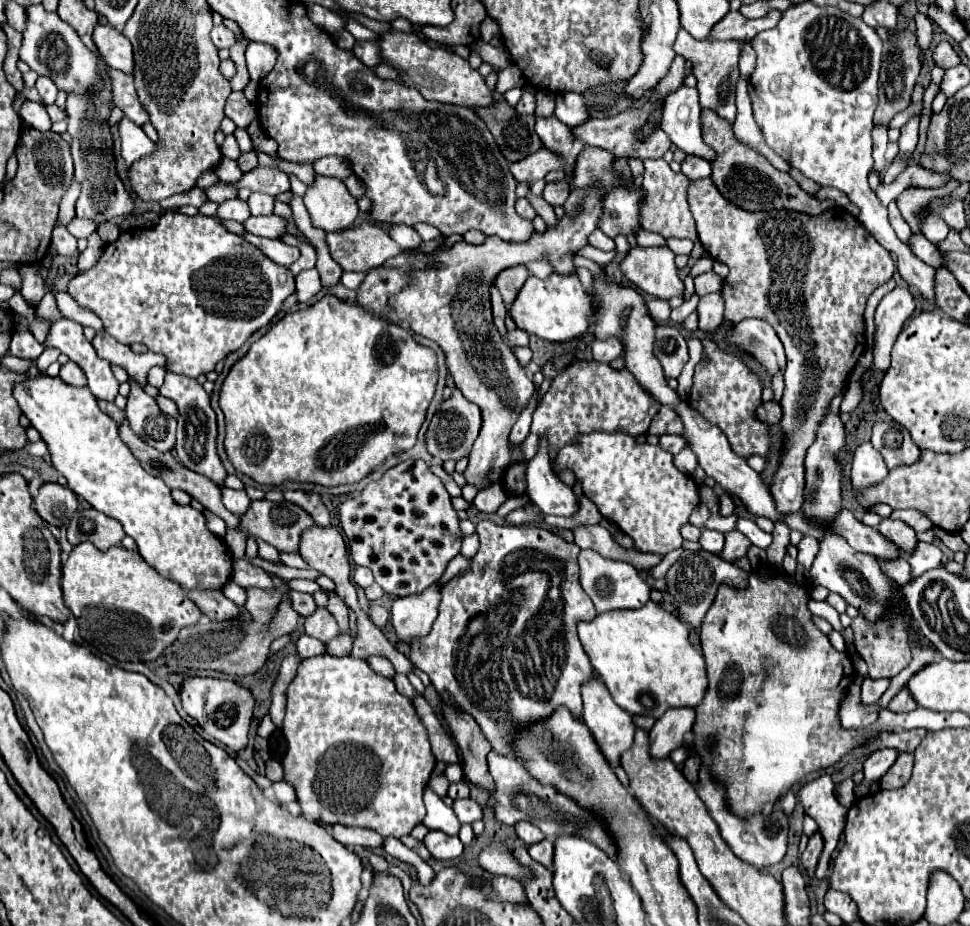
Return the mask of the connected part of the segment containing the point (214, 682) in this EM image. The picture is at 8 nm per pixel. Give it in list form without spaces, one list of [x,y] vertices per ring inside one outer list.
[[[184,677],[180,697],[184,711],[194,717],[212,739],[224,743],[232,751],[242,751],[248,745],[248,731],[256,707],[256,699],[248,687],[226,679]]]

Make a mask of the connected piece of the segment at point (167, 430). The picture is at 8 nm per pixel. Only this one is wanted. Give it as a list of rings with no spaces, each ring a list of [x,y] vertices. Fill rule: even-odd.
[[[132,383],[128,405],[126,405],[126,417],[132,427],[132,431],[146,441],[150,447],[166,453],[176,443],[176,419],[166,417],[156,399],[146,395],[142,387]]]

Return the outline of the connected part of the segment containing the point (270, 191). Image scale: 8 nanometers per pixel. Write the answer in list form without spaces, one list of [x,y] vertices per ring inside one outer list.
[[[260,165],[256,169],[252,169],[252,173],[244,173],[240,181],[230,183],[230,185],[236,187],[236,189],[248,187],[250,191],[266,193],[266,195],[272,195],[272,197],[290,189],[290,181],[288,181],[288,175],[284,171],[260,167]]]

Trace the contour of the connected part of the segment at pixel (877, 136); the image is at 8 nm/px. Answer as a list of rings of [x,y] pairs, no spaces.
[[[874,125],[872,129],[872,139],[874,139],[874,171],[882,171],[887,167],[888,161],[885,152],[888,145],[887,128],[884,125]]]

